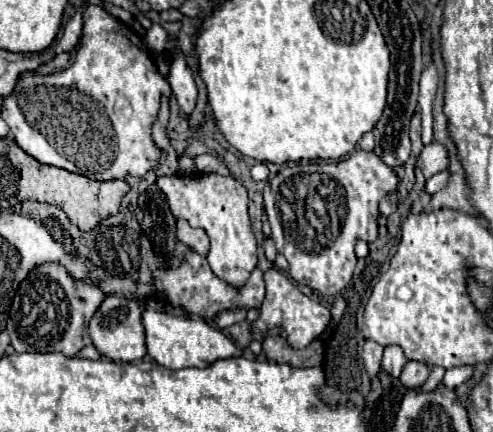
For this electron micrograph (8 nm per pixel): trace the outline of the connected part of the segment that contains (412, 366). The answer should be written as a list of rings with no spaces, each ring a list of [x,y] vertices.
[[[408,361],[404,365],[404,371],[400,375],[400,381],[402,385],[406,387],[418,387],[418,385],[424,385],[424,381],[428,379],[428,365],[426,363],[416,363],[416,361]]]

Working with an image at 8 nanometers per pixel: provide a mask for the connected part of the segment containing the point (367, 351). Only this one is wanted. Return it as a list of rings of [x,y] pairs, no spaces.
[[[366,341],[364,343],[364,353],[362,353],[362,359],[364,359],[364,365],[366,365],[366,371],[370,377],[374,377],[378,371],[380,371],[380,365],[382,365],[382,353],[384,349],[376,343],[376,341]]]

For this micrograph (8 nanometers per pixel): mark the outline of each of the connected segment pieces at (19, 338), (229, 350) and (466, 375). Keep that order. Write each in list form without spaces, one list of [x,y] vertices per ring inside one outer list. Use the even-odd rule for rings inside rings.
[[[40,265],[20,285],[10,307],[10,345],[16,353],[62,353],[74,357],[82,347],[90,345],[88,321],[100,307],[106,295],[88,281],[72,279],[62,265]],[[54,281],[64,293],[54,293]]]
[[[148,307],[148,309],[144,309],[142,323],[144,323],[148,355],[156,363],[160,363],[160,365],[164,365],[168,369],[208,367],[216,359],[226,359],[226,357],[242,355],[242,351],[236,349],[236,345],[226,335],[222,335],[218,329],[210,327],[200,317],[172,315],[172,313],[162,313],[162,311],[156,311],[154,307]]]
[[[452,367],[444,375],[444,385],[454,389],[454,387],[462,385],[464,381],[468,381],[472,377],[472,373],[474,373],[474,367]]]

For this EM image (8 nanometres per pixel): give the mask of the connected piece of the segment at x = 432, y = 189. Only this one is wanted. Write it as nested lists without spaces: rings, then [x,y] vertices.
[[[440,171],[440,173],[436,173],[432,179],[426,181],[426,191],[428,191],[430,195],[436,193],[436,191],[440,191],[442,187],[446,187],[448,179],[450,179],[450,171]]]

